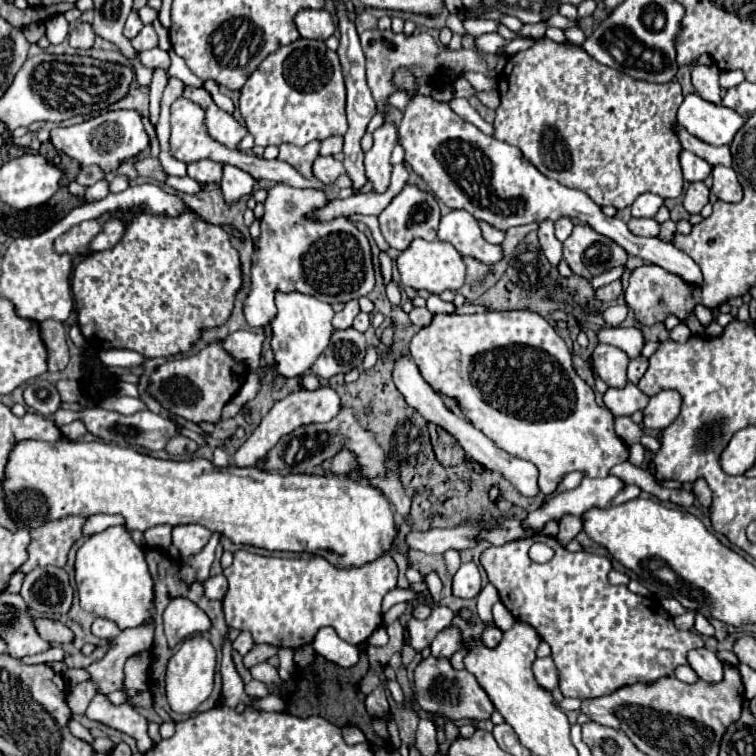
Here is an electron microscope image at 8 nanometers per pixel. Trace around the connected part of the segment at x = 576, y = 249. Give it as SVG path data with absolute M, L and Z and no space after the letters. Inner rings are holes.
M575 225L563 243L563 259L575 275L593 279L627 261L627 251L611 239L597 235L589 225Z

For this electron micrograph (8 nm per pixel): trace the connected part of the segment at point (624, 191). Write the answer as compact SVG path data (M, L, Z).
M539 37L527 51L509 57L503 73L497 77L501 105L495 115L495 137L515 145L549 179L565 187L585 191L597 205L629 207L639 195L655 193L663 199L683 193L683 173L679 153L683 151L675 133L677 109L683 103L681 85L641 83L623 71L597 63L573 43L555 43Z

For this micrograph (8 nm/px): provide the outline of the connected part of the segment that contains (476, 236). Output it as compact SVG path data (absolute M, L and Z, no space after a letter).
M451 211L441 217L439 239L451 243L463 257L473 257L485 265L493 265L503 259L501 245L487 243L481 235L479 221L467 211Z

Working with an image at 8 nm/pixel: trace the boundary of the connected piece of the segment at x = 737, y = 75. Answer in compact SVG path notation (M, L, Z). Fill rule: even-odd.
M723 71L723 73L721 73L721 87L723 87L723 89L735 87L735 85L739 85L743 79L745 79L745 75L743 75L741 71Z

